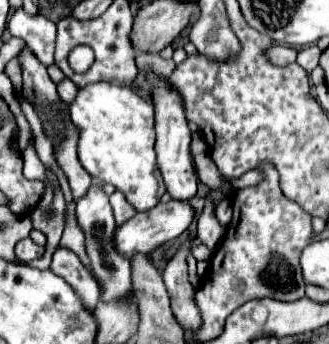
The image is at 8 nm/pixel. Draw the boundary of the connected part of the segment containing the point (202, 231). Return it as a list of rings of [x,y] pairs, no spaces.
[[[209,192],[207,196],[207,204],[205,204],[205,210],[201,212],[199,220],[197,220],[197,238],[203,242],[203,246],[207,246],[209,250],[215,250],[217,244],[221,242],[223,238],[223,232],[225,228],[221,228],[219,220],[215,218],[213,214],[213,202],[225,198],[221,192]]]

